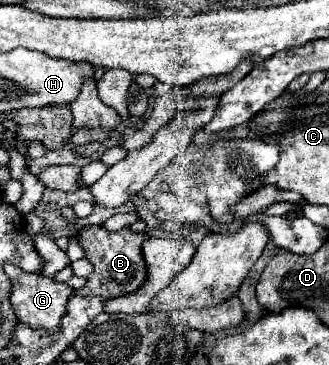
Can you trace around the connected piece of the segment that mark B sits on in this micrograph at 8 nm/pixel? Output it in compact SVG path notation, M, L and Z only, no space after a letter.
M89 225L83 227L77 235L79 243L85 249L85 257L93 263L95 271L93 275L87 279L85 287L79 289L77 293L81 295L99 295L103 299L111 299L117 295L127 295L137 291L145 277L147 277L147 267L143 261L143 251L141 251L141 243L147 239L145 233L135 233L131 229L121 229L121 231L107 231L101 225Z

